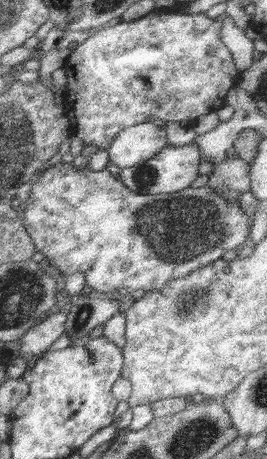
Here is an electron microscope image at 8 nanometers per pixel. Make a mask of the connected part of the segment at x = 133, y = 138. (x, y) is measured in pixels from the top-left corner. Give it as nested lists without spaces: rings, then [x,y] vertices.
[[[153,120],[124,129],[107,149],[108,162],[122,169],[155,158],[160,150],[169,145],[160,124]]]

